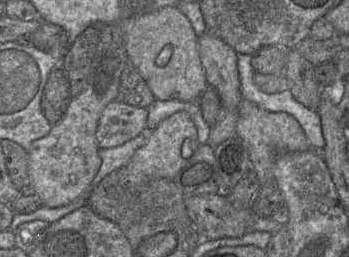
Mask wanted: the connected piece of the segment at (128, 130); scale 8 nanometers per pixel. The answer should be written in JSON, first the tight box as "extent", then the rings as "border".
{"extent":[96,101,147,148],"border":[[[112,101],[102,111],[96,129],[99,148],[112,148],[124,144],[145,130],[147,108]]]}

